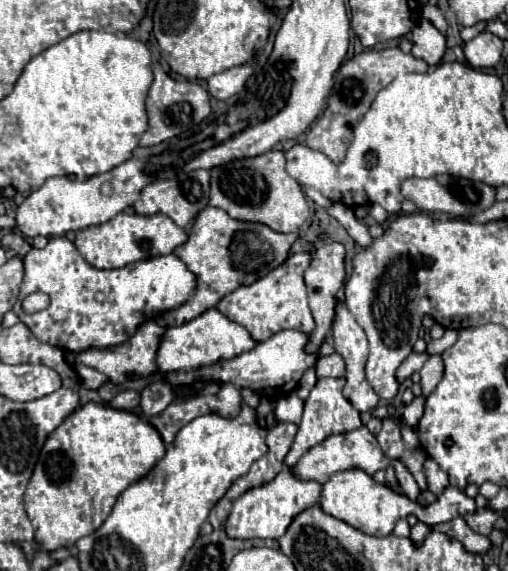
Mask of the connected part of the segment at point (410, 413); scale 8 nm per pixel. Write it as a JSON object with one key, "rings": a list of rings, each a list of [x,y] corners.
{"rings":[[[417,397],[417,399],[411,401],[411,405],[399,407],[399,409],[395,411],[393,419],[395,419],[395,421],[397,421],[397,419],[403,419],[403,421],[407,421],[409,427],[415,427],[415,425],[419,423],[421,415],[423,415],[423,407],[425,407],[425,397]]]}

